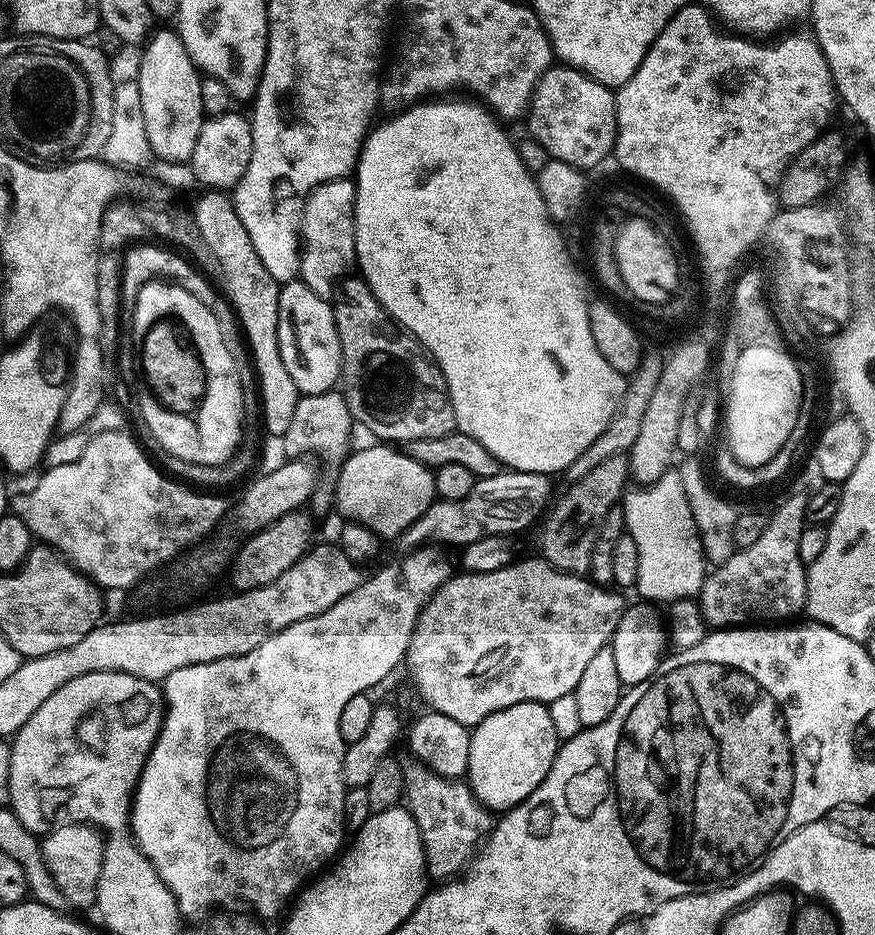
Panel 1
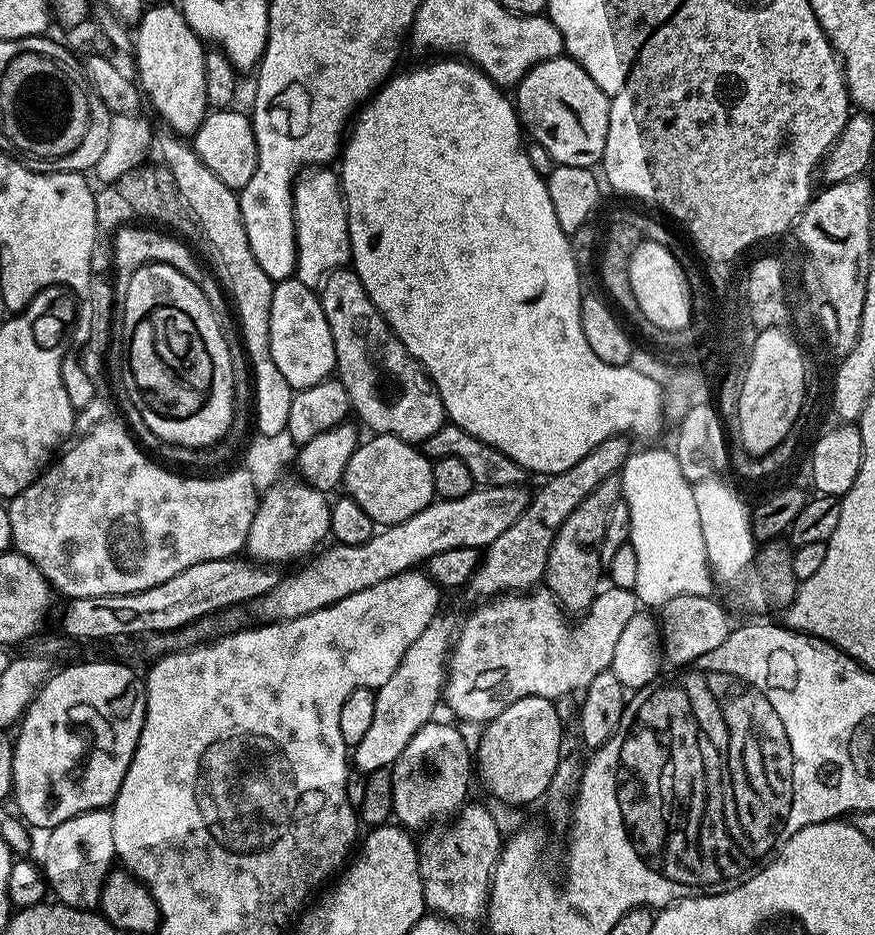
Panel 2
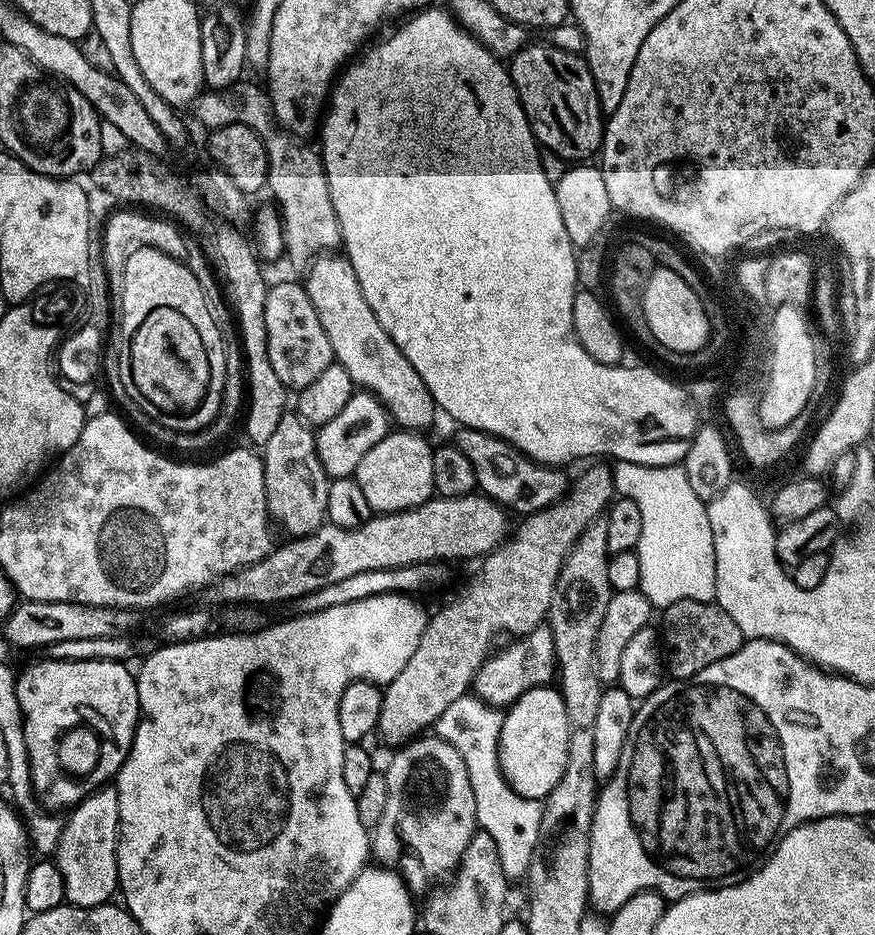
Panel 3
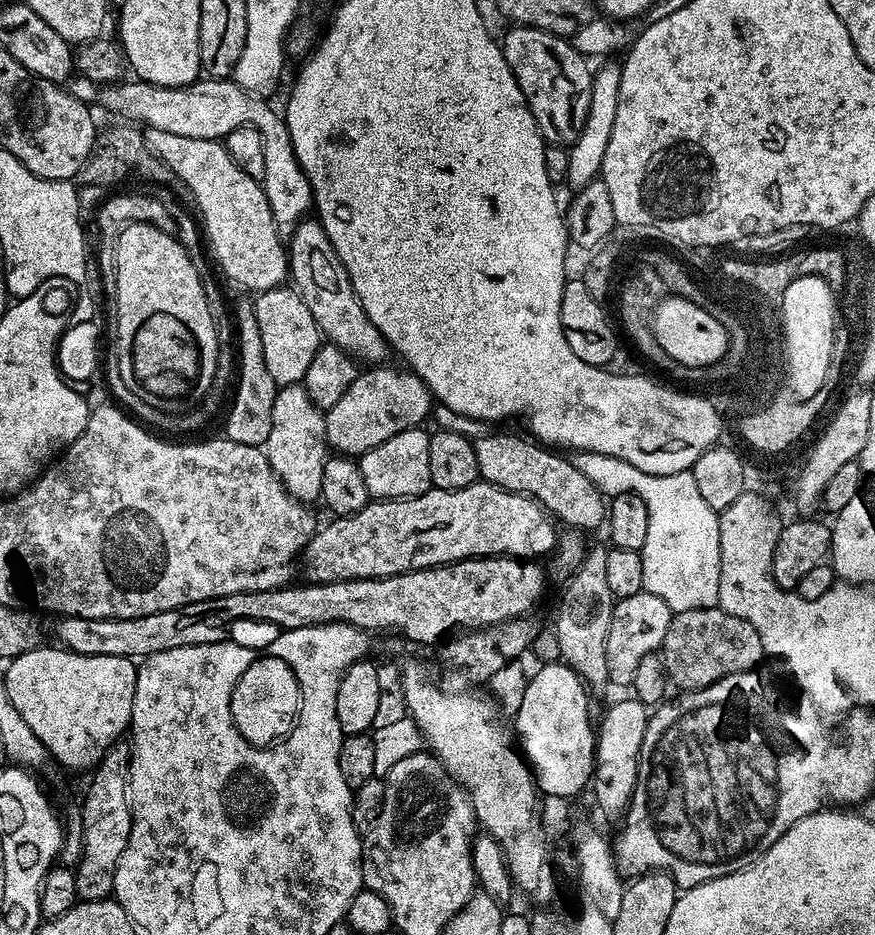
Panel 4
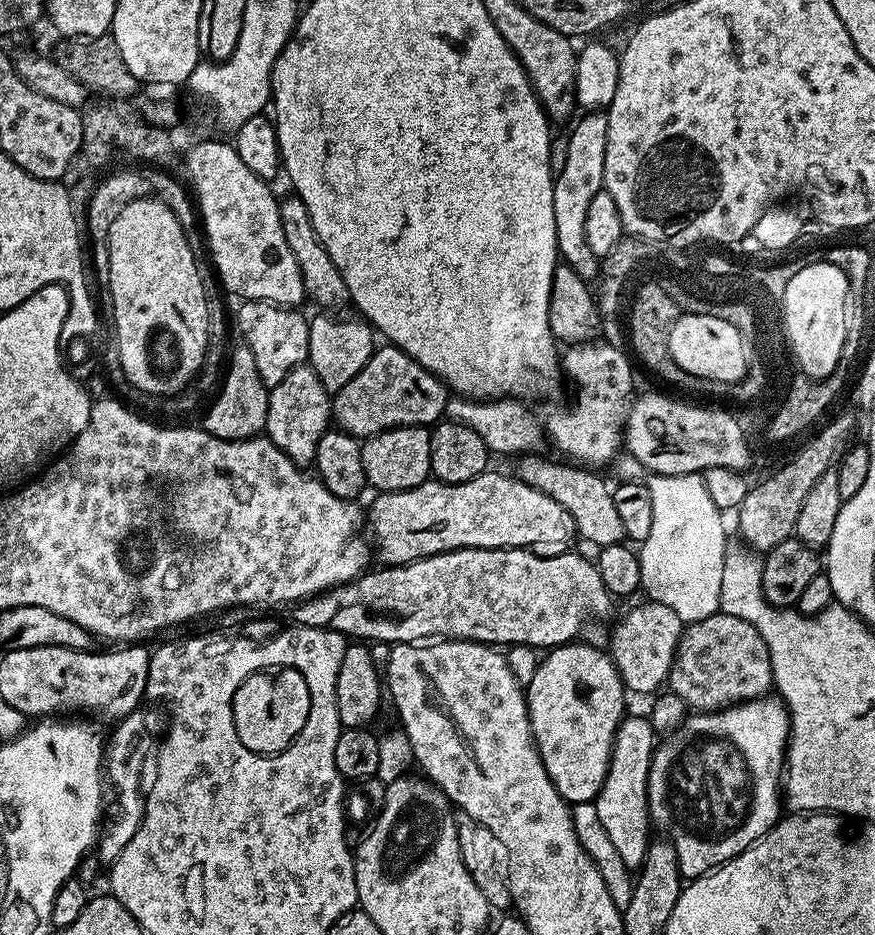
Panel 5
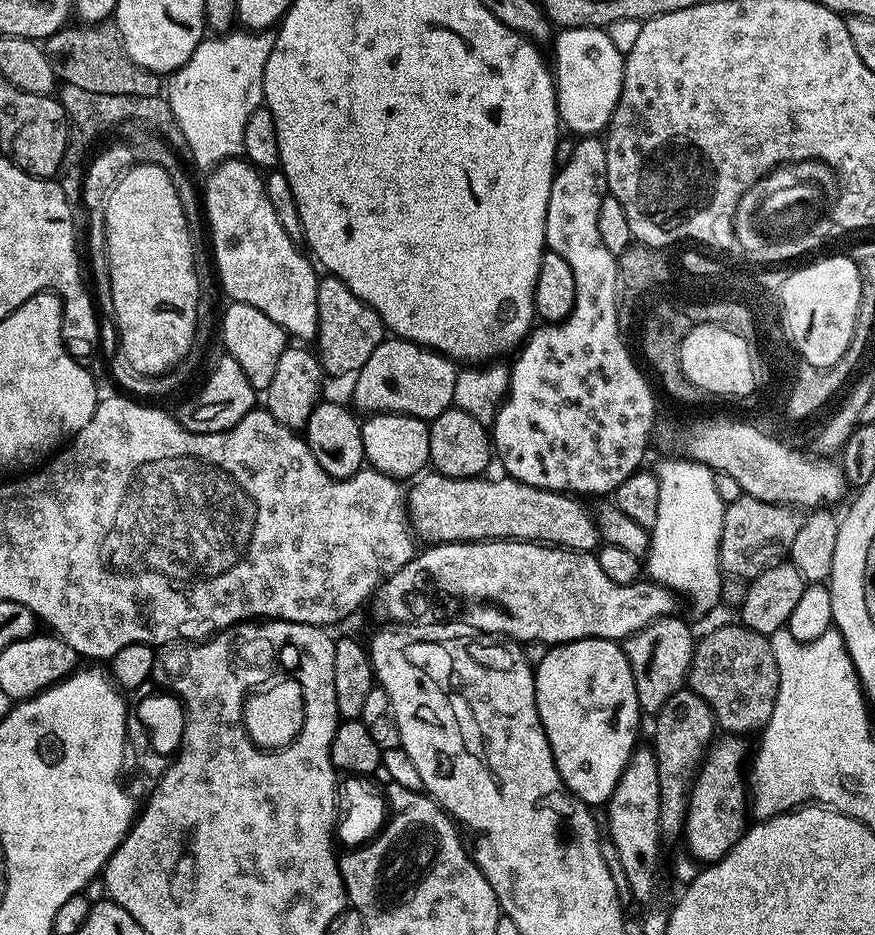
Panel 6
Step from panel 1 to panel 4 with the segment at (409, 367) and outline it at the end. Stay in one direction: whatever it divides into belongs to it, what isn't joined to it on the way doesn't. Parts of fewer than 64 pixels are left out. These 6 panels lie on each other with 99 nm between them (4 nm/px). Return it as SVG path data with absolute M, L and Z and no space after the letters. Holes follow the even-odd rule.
M305 218L292 231L287 243L290 280L296 293L306 302L310 314L314 314L314 322L320 327L320 335L329 344L337 344L344 353L357 362L368 366L380 366L390 356L388 340L370 322L366 310L362 310L362 302L352 289L350 278L346 274L346 266L338 258L326 230L319 219Z

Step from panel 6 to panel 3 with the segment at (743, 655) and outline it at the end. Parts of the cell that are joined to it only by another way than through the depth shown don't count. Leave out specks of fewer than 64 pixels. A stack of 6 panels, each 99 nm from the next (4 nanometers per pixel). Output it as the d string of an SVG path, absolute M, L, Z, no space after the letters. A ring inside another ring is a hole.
M682 599L663 609L661 616L660 636L664 645L665 665L673 679L691 679L712 662L736 652L746 639L734 618L715 601L704 603L696 599Z

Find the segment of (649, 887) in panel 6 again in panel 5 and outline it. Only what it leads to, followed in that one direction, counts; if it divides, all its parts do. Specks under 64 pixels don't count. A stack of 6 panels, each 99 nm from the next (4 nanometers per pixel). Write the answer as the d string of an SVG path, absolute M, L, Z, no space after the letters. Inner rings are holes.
M625 715L621 720L616 737L612 743L612 757L606 778L602 782L600 792L594 801L598 810L598 819L606 830L607 837L618 850L629 870L639 869L646 858L646 850L650 843L648 828L648 775L652 753L656 751L658 733L652 728L651 719L647 715Z

